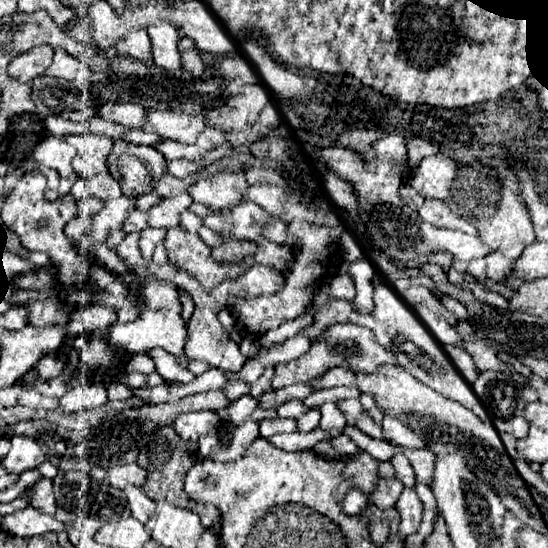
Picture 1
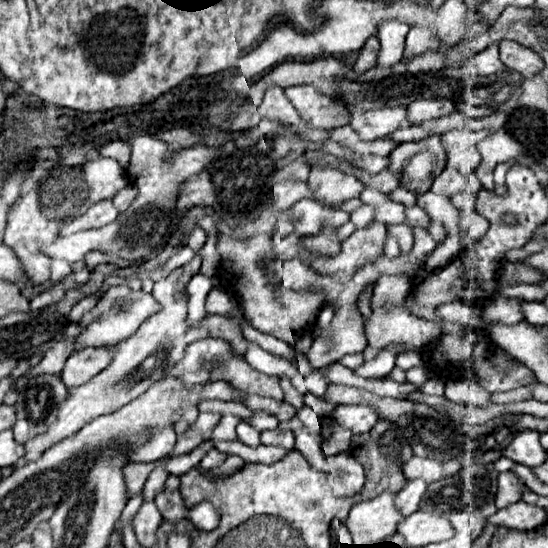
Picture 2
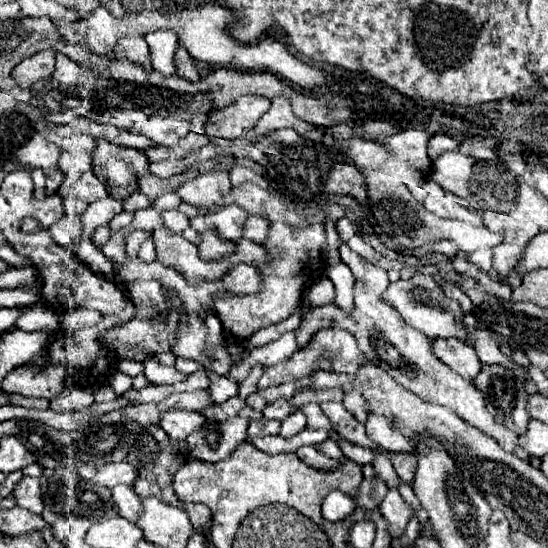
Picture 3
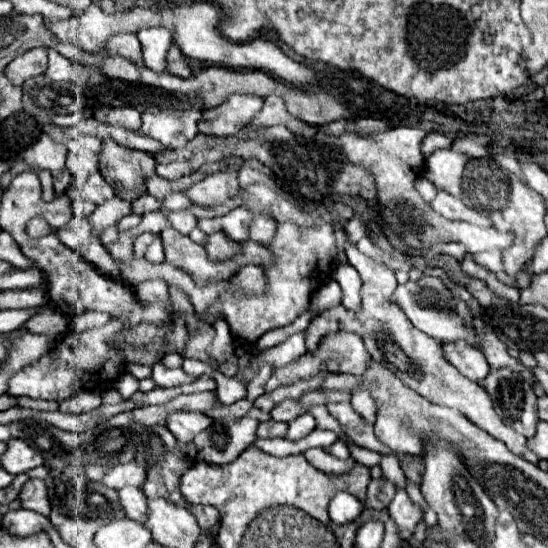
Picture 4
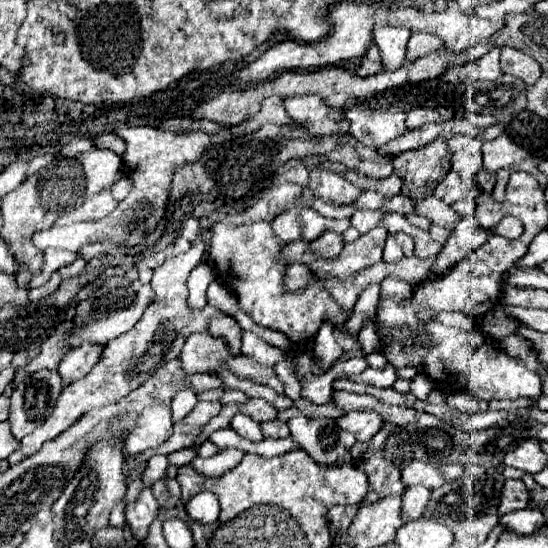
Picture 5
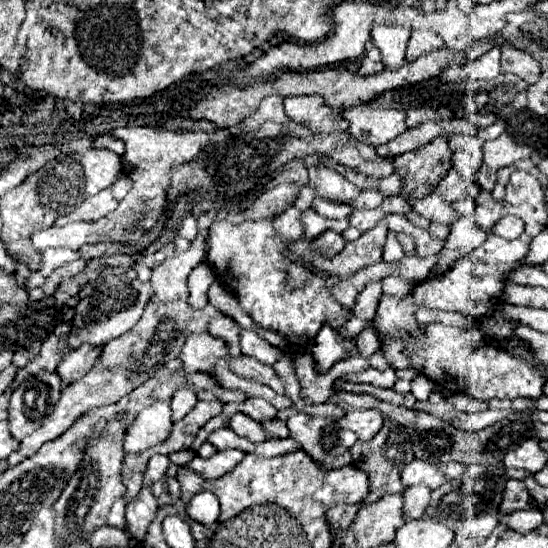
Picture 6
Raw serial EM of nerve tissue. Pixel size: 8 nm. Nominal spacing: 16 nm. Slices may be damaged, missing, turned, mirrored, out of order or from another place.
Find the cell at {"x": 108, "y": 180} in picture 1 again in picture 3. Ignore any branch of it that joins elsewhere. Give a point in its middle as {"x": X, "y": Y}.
{"x": 87, "y": 189}

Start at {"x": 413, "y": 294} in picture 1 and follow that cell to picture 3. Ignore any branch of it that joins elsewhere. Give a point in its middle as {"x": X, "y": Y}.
{"x": 421, "y": 302}

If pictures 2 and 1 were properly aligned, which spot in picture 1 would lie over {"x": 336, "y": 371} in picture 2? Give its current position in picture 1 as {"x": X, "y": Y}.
{"x": 214, "y": 376}

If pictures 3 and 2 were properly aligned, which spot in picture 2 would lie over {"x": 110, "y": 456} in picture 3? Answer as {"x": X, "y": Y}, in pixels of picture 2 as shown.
{"x": 428, "y": 450}

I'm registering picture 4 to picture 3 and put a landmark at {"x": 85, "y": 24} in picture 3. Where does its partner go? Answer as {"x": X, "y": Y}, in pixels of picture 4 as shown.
{"x": 77, "y": 22}

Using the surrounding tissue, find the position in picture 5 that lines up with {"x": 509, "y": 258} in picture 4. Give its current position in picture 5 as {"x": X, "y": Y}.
{"x": 38, "y": 258}

